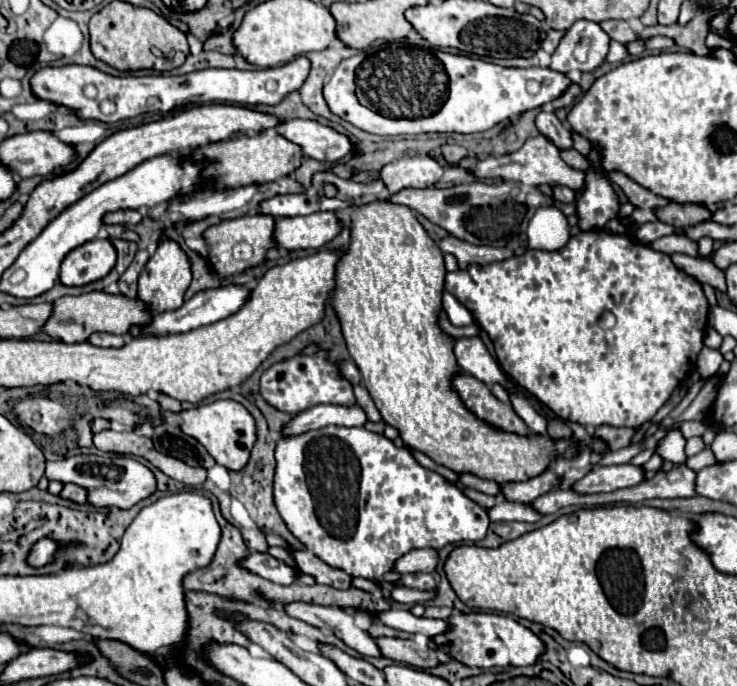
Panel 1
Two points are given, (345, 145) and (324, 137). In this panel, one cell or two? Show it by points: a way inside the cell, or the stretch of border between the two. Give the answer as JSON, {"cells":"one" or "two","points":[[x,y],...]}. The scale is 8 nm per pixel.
{"cells":"one","points":[[335,137]]}

